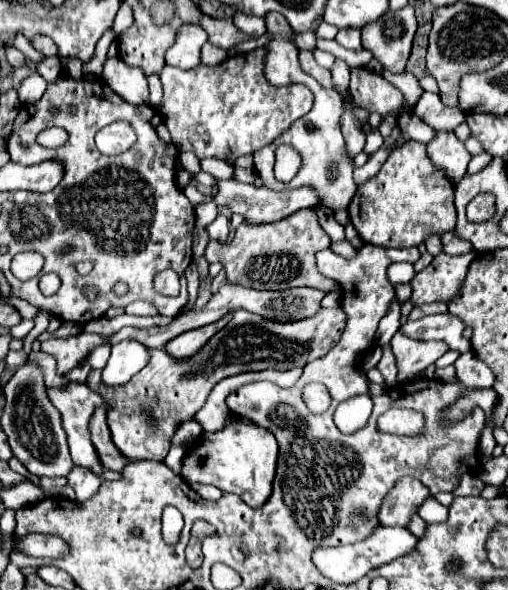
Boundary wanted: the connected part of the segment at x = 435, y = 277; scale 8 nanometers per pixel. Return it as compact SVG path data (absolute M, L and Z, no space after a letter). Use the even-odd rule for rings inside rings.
M475 252L461 254L461 256L447 256L439 254L433 258L433 262L411 280L411 296L409 302L415 306L431 304L445 300L445 296L451 296L451 300L459 294L459 288L465 280L467 268L473 262Z

